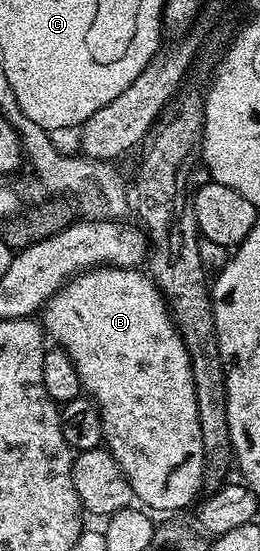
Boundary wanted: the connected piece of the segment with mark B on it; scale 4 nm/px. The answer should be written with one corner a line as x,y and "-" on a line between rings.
109,266
79,272
73,280
65,284
59,292
54,293
54,296
46,301
40,312
40,323
45,335
49,339
51,336
54,339
53,343
72,358
72,366
76,366
76,374
80,374
83,393
97,404
98,411
102,414
104,447
120,466
128,486
132,486
135,501
147,509
153,510
152,508
155,508
158,512
178,512
181,508
188,507
190,503
193,505
199,499
198,491
201,490
202,484
204,485
206,480
208,457
200,430
200,418
196,410
196,386
192,378
192,362
182,341
182,335
174,327
174,317
171,316
170,309
166,307
166,300
149,275
138,268
112,268

